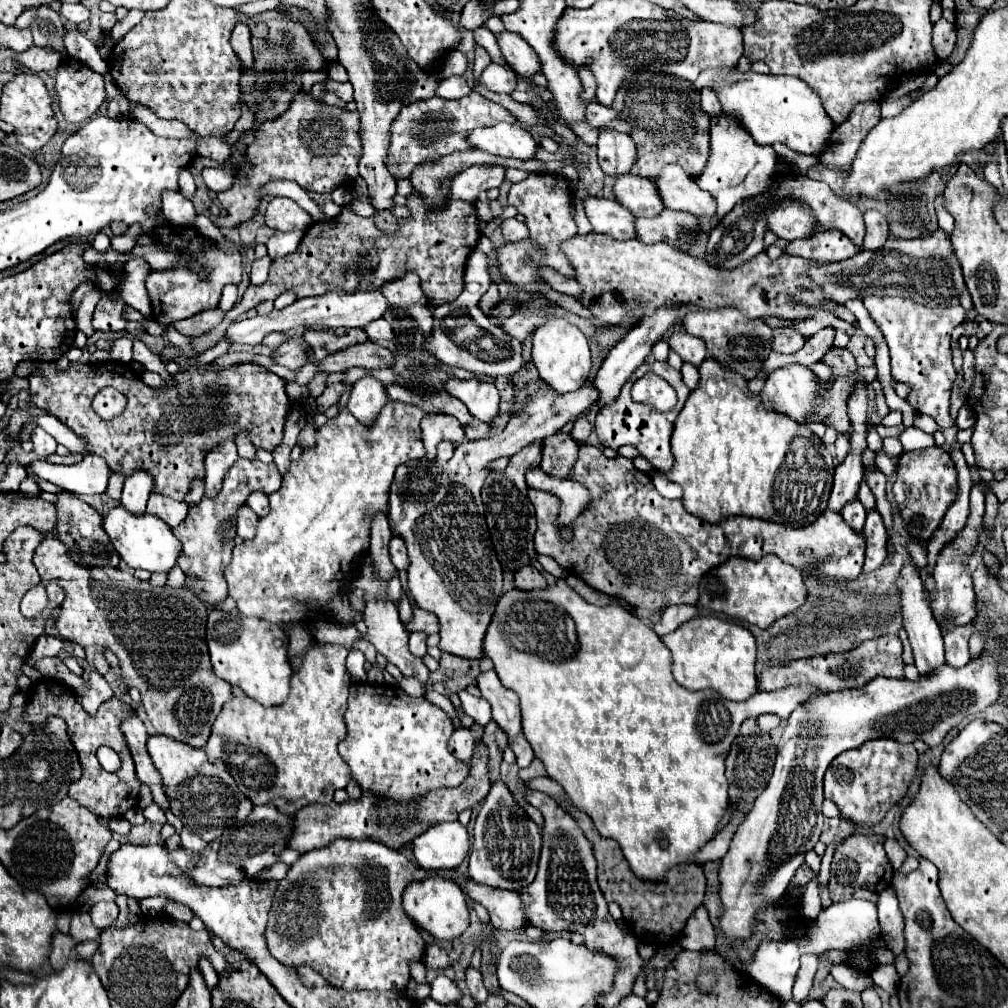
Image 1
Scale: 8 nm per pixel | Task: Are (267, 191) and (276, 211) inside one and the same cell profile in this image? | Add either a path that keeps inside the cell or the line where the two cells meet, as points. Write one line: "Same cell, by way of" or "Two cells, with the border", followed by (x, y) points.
Two cells, with the border (274, 198), (288, 197), (289, 199), (293, 199), (293, 201), (296, 201), (304, 210), (306, 210), (306, 212), (310, 213), (312, 222)

